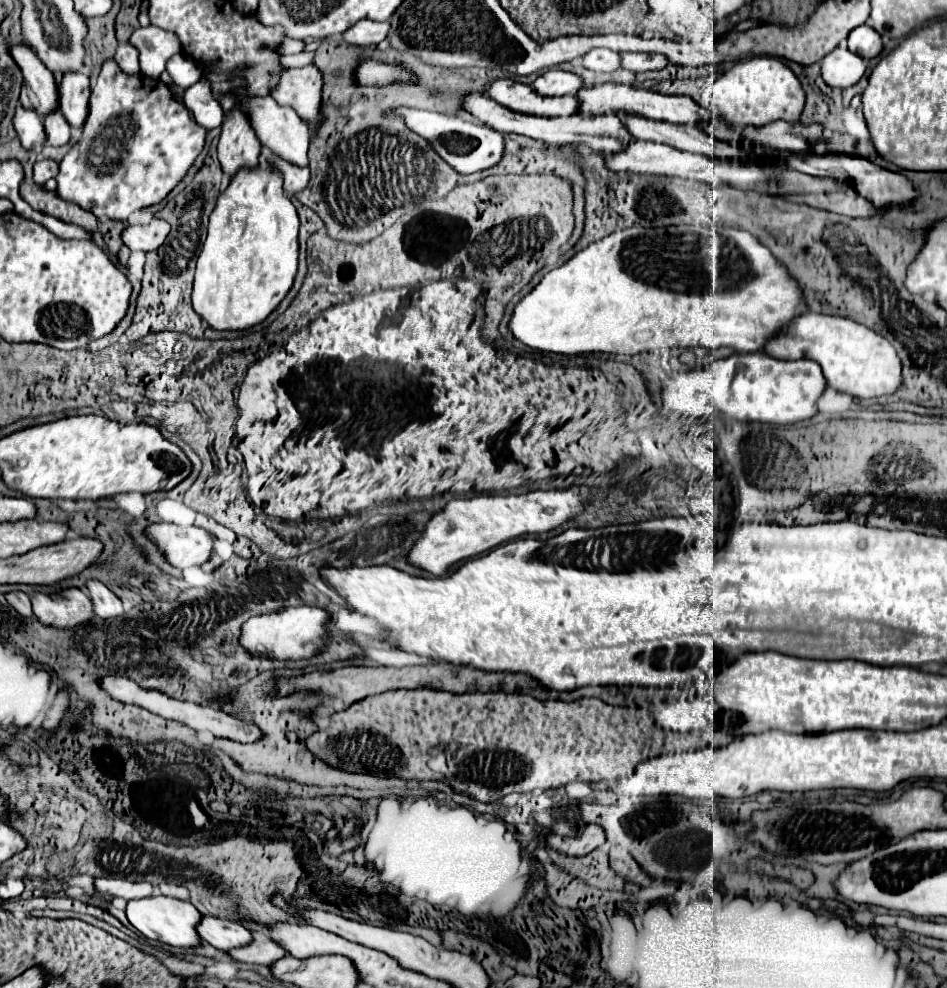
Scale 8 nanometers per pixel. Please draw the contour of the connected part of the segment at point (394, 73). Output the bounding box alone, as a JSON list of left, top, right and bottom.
[354,58,416,86]

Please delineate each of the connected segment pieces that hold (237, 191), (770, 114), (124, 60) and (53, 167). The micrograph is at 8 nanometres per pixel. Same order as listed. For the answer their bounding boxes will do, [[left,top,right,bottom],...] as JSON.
[[192,162,298,332],[708,56,806,126],[114,44,140,76],[34,160,58,184]]

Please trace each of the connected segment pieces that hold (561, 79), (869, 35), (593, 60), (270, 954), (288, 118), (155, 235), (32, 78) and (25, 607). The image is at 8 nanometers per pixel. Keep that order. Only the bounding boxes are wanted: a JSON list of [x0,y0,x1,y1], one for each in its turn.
[[532,70,582,96],[848,24,882,58],[584,48,620,72],[228,936,286,966],[244,98,310,166],[122,218,170,252],[10,44,58,116],[6,592,34,618]]

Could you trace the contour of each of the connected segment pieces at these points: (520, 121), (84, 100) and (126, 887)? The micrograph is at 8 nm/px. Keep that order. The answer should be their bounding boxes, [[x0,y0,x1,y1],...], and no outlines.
[[460,92,632,152],[58,72,90,126],[96,878,154,900]]

